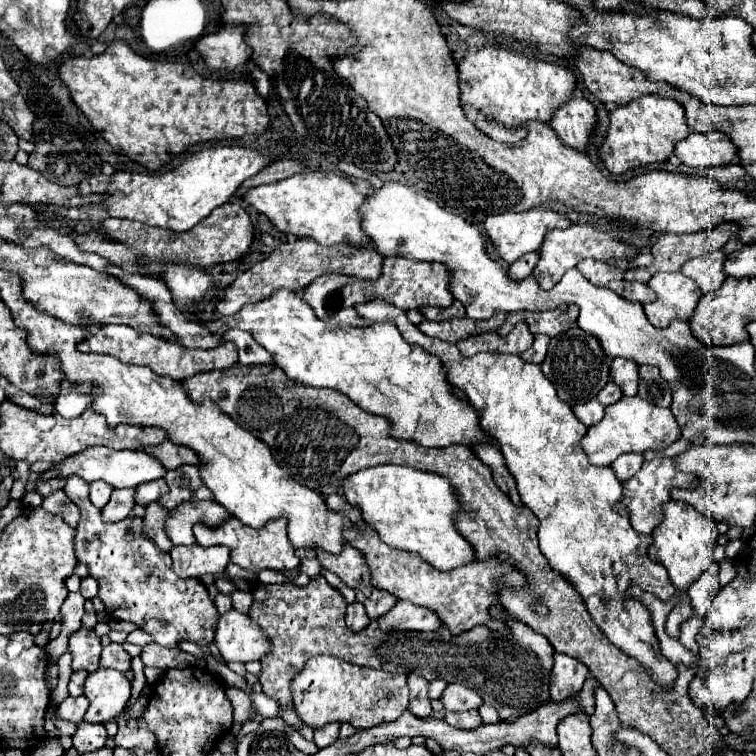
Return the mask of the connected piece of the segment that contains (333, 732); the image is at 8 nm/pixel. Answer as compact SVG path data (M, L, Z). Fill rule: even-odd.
M331 723L331 725L327 725L327 727L323 727L323 729L315 729L315 743L317 743L317 747L319 749L323 749L323 747L329 747L329 745L333 745L335 741L337 741L337 737L339 737L339 723Z

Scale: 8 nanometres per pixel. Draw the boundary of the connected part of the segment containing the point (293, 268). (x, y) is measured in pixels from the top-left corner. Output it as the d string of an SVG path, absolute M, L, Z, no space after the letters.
M297 239L293 243L283 243L271 257L255 263L247 275L241 273L239 277L225 289L225 295L221 301L215 303L215 311L221 315L233 315L237 313L243 305L247 303L257 303L267 297L271 297L277 289L289 289L289 291L299 291L307 287L315 277L327 275L327 273L337 273L337 275L349 275L355 279L379 279L381 275L381 265L383 257L375 253L373 249L355 249L351 245L333 245L333 247L323 247L315 243L313 239Z

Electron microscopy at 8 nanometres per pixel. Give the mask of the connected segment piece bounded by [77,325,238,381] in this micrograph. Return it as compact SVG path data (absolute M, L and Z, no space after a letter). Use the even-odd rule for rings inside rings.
M103 325L93 337L81 341L77 345L79 351L95 351L95 353L105 353L105 355L113 355L123 363L133 363L133 365L147 365L155 375L163 375L163 377L171 377L171 379L189 379L197 373L203 371L213 371L213 369L229 369L231 365L238 363L238 349L231 343L221 343L215 349L187 349L175 341L165 341L161 337L153 337L153 335L143 335L127 325Z

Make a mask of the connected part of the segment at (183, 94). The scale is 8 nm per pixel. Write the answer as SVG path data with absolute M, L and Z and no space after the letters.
M113 41L103 55L97 57L63 57L61 79L69 87L73 101L87 115L91 125L117 151L145 169L157 171L171 161L171 155L185 153L195 143L241 139L245 133L263 135L269 129L269 113L265 99L257 93L250 81L239 79L212 79L197 72L189 63L162 59L145 59L125 43Z

